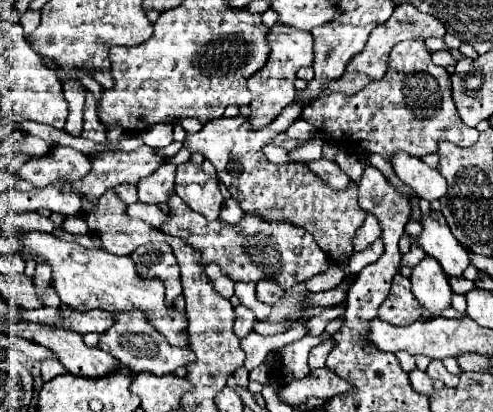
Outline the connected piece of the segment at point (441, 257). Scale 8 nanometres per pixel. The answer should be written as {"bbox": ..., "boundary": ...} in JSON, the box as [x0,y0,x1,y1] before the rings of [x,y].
{"bbox":[415,210,469,276],"boundary":[[[431,210],[431,214],[419,218],[423,230],[415,238],[417,246],[425,250],[425,254],[433,256],[447,276],[461,276],[469,266],[469,252],[459,246],[455,236],[451,234],[441,212]]]}

